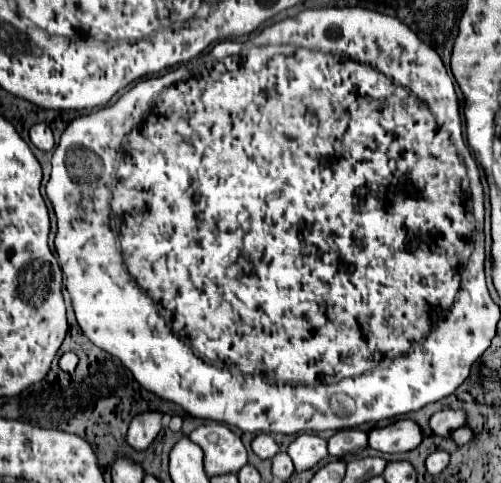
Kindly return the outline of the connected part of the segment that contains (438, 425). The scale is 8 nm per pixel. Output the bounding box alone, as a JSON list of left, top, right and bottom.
[429,410,465,436]

